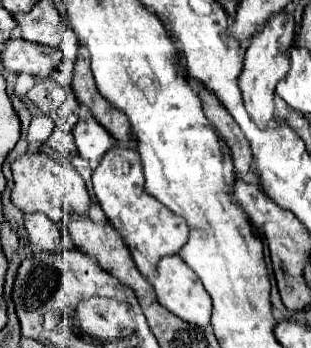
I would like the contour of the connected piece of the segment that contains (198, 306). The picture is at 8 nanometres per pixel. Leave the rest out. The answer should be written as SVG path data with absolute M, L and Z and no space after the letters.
M170 255L164 257L158 265L158 277L154 279L154 289L158 295L158 301L176 317L180 317L186 323L206 327L210 323L210 311L212 311L212 301L208 291L204 289L202 281L198 275L180 259L180 255Z

